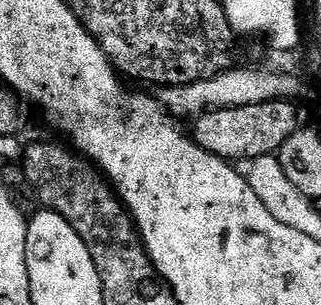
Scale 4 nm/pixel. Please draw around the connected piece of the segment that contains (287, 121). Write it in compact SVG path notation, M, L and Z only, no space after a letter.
M274 99L261 105L241 105L226 107L220 111L206 112L194 120L193 138L200 147L215 155L217 159L238 161L256 159L262 155L273 155L279 152L300 130L299 111L294 102Z

